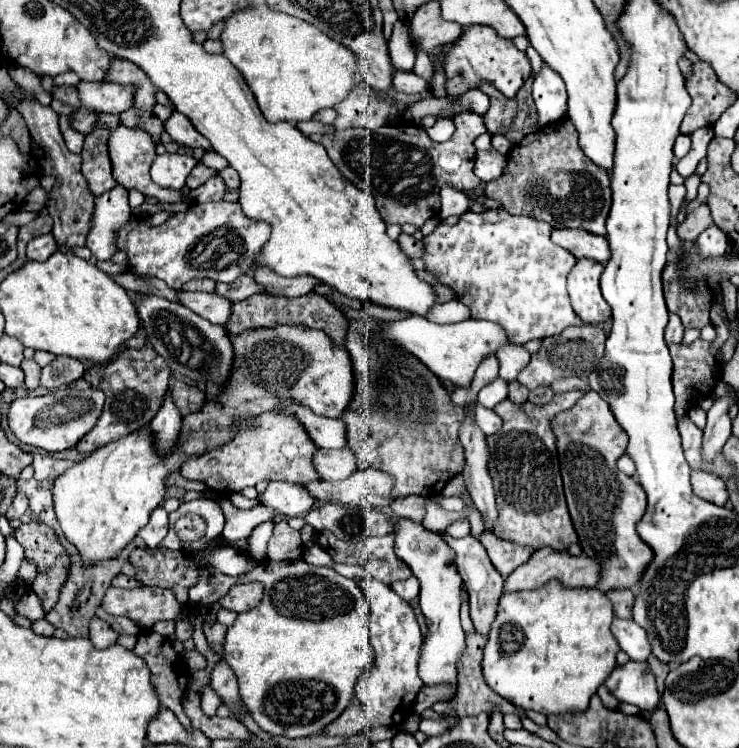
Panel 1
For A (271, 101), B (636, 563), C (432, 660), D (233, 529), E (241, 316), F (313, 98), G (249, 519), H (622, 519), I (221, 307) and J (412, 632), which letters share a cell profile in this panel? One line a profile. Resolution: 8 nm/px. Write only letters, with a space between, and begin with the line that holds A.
A F
B H
C
D G
E
I
J

